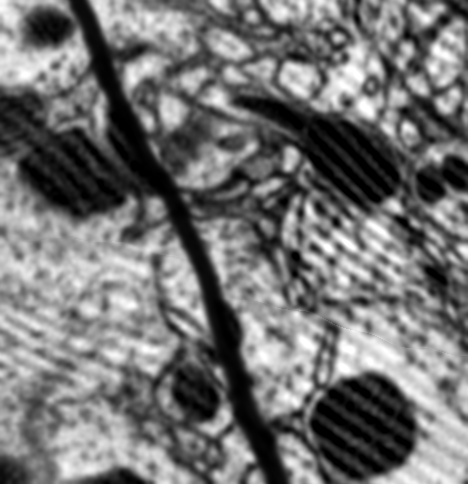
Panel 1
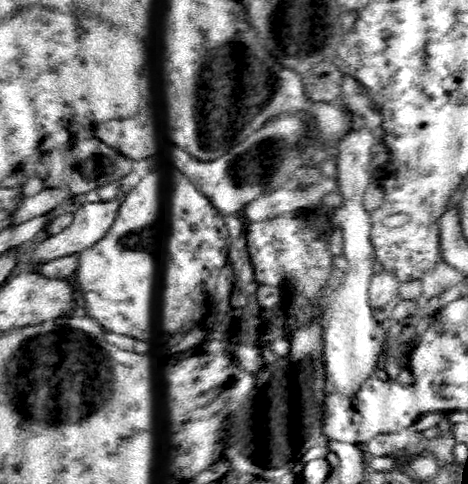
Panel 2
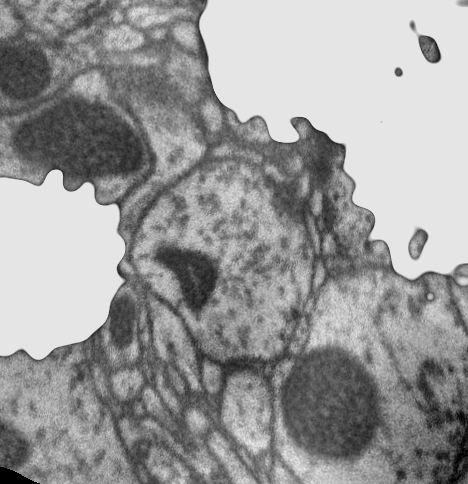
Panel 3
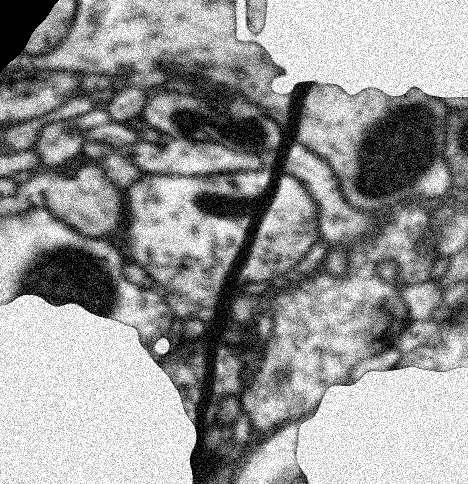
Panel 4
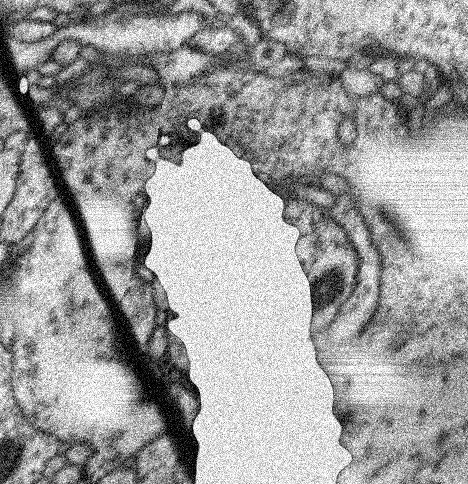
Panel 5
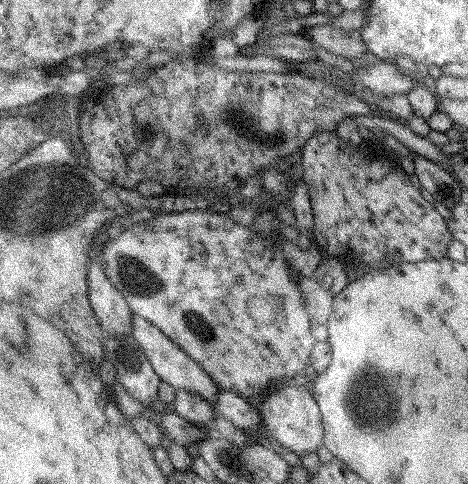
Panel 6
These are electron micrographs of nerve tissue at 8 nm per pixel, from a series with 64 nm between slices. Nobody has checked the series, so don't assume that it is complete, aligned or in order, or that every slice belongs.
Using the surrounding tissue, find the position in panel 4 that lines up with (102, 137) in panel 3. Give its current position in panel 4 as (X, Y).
(393, 172)

